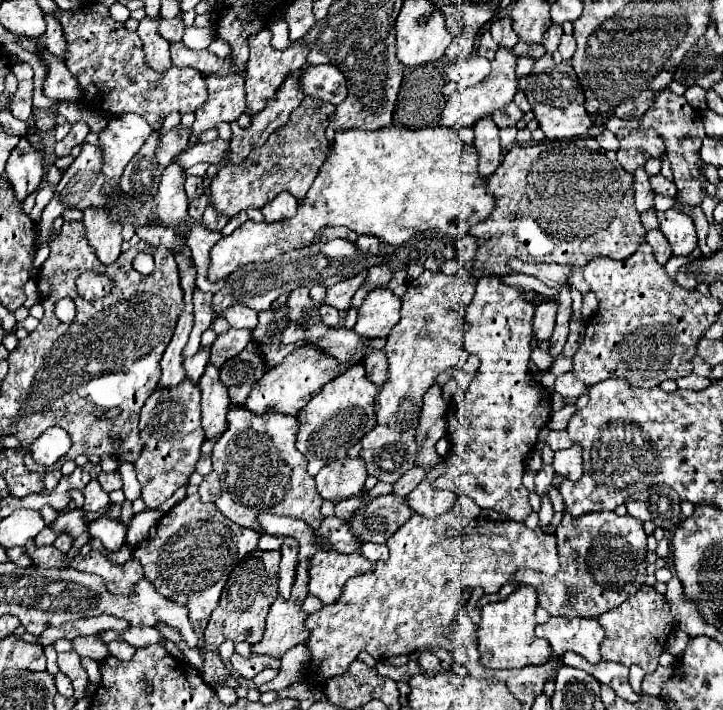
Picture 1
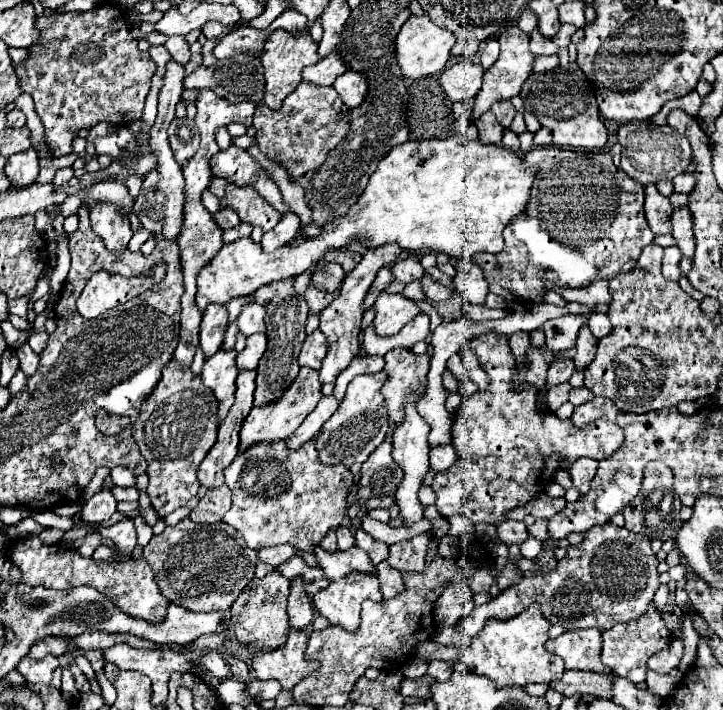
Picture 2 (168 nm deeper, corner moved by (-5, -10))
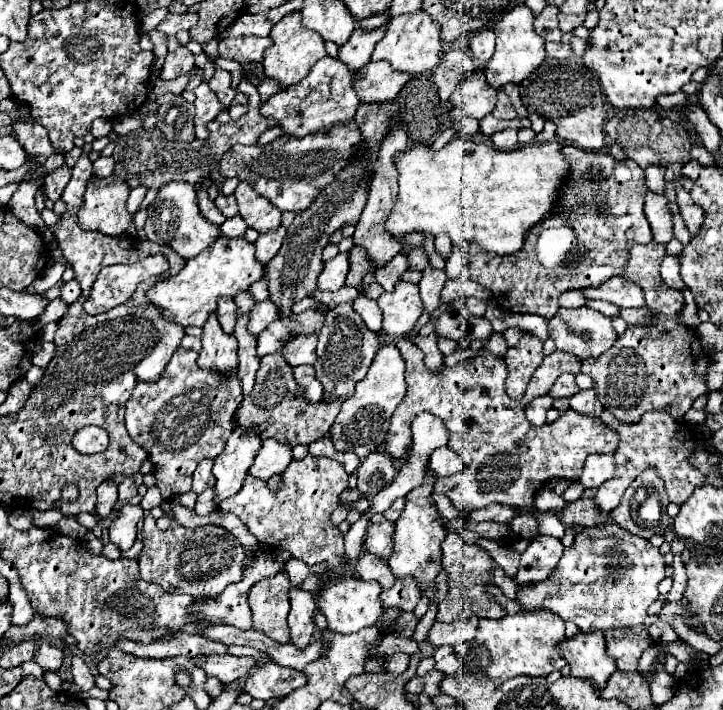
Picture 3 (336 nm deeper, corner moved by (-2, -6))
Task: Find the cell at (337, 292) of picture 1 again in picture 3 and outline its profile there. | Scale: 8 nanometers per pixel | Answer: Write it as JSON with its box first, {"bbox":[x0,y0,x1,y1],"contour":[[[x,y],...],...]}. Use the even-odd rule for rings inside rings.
{"bbox":[375,254,407,292],"contour":[[[395,254],[395,258],[391,258],[391,262],[387,262],[385,266],[381,266],[377,272],[375,272],[375,280],[385,288],[385,292],[391,292],[401,274],[407,270],[407,256],[405,254]]]}

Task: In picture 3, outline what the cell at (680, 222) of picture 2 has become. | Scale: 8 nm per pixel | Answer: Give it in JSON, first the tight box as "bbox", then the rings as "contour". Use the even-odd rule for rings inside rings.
{"bbox":[675,184,705,236],"contour":[[[675,184],[675,190],[677,190],[677,200],[679,200],[679,210],[681,210],[681,216],[689,228],[689,234],[695,236],[699,232],[699,226],[703,224],[703,218],[705,218],[705,212],[701,206],[697,206],[691,198],[689,192],[683,190],[681,184]]]}

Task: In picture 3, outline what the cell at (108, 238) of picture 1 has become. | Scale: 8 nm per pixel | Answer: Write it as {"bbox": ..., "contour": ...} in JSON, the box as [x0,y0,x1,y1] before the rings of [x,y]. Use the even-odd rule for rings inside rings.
{"bbox":[77,178,133,236],"contour":[[[97,178],[87,182],[83,196],[83,210],[77,214],[83,230],[97,230],[109,236],[123,236],[133,216],[127,212],[125,202],[129,186],[121,178]]]}

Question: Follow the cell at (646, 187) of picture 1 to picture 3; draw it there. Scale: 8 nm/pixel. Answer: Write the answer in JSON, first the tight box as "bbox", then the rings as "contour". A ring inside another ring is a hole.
{"bbox":[645,192,673,244],"contour":[[[647,192],[645,216],[651,224],[653,240],[659,244],[667,244],[673,238],[673,222],[671,222],[671,212],[667,208],[667,198]]]}

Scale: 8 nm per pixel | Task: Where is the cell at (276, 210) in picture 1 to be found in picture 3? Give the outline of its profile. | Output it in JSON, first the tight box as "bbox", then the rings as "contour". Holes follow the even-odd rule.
{"bbox":[255,226,287,266],"contour":[[[279,226],[279,228],[273,230],[273,232],[261,234],[259,240],[255,242],[255,248],[257,248],[255,258],[259,258],[259,262],[263,262],[263,266],[267,266],[269,260],[279,252],[281,242],[283,242],[283,238],[285,238],[285,232],[287,232],[287,230],[285,230],[283,226]]]}

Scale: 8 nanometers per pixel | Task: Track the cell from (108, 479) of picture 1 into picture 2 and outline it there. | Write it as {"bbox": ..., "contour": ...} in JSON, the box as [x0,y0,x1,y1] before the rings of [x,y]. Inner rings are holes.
{"bbox":[110,486,138,502],"contour":[[[112,486],[110,488],[112,490],[112,494],[114,494],[114,498],[116,500],[130,500],[130,502],[136,502],[138,500],[138,490],[134,488],[134,486],[130,486],[130,488],[120,488],[120,486]]]}

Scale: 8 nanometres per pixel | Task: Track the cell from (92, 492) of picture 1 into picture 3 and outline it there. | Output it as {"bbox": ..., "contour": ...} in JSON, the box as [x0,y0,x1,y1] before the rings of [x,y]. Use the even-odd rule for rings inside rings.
{"bbox":[97,480,117,516],"contour":[[[105,480],[97,488],[97,512],[99,512],[99,516],[109,516],[115,502],[117,502],[117,484],[113,480]]]}

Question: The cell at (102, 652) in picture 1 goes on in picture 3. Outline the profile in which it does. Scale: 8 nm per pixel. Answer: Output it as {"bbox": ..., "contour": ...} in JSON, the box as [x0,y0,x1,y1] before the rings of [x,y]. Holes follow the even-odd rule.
{"bbox":[195,656,259,682],"contour":[[[211,656],[211,658],[195,658],[195,664],[201,666],[207,676],[215,676],[221,682],[233,682],[247,676],[255,666],[259,666],[257,658],[235,658],[235,656]]]}

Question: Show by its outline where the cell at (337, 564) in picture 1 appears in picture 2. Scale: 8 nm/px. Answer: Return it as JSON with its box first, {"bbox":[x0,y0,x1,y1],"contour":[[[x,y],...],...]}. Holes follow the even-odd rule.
{"bbox":[312,572,382,632],"contour":[[[350,572],[348,576],[344,576],[340,580],[334,580],[326,588],[322,588],[320,592],[316,592],[314,598],[312,598],[312,602],[314,602],[314,608],[322,616],[326,616],[330,620],[330,624],[336,624],[336,626],[342,626],[342,628],[354,632],[358,628],[358,624],[360,624],[360,604],[366,598],[370,598],[370,600],[380,600],[382,598],[376,574]]]}

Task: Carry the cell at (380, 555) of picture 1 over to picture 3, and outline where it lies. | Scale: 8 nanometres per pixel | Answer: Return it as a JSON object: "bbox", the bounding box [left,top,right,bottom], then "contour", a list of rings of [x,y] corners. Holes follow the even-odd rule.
{"bbox":[381,578,421,612],"contour":[[[399,578],[393,584],[393,588],[381,592],[381,600],[383,600],[383,608],[395,606],[401,608],[401,612],[413,612],[417,602],[421,600],[421,594],[413,578]]]}

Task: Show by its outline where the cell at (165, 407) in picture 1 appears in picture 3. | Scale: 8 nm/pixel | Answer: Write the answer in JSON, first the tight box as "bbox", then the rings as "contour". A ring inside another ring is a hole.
{"bbox":[125,348,243,500],"contour":[[[177,348],[159,382],[135,386],[125,412],[131,438],[149,452],[153,474],[165,500],[191,490],[191,476],[201,460],[217,458],[235,428],[235,410],[243,400],[237,374],[223,378],[215,370],[197,366],[197,352]]]}

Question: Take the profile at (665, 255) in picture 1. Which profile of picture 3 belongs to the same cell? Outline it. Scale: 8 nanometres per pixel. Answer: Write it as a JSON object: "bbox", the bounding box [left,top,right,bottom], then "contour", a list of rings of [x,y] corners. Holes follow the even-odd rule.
{"bbox":[661,256,685,290],"contour":[[[665,256],[663,264],[661,264],[661,276],[667,282],[667,286],[671,286],[673,290],[683,290],[685,284],[679,276],[679,258],[675,256]]]}

